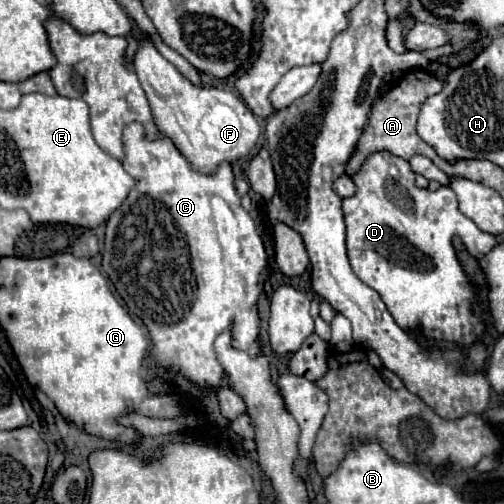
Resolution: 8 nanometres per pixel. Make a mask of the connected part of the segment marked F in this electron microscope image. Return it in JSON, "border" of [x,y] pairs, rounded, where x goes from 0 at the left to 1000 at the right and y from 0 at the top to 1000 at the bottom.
{"border":[[[278,65],[274,73],[266,137],[294,192],[313,256],[345,280],[345,288],[357,296],[357,304],[365,304],[389,339],[425,343],[433,323],[460,323],[492,308],[508,288],[516,272],[516,248],[488,204],[468,185],[381,169],[333,117],[317,109],[294,65]]]}

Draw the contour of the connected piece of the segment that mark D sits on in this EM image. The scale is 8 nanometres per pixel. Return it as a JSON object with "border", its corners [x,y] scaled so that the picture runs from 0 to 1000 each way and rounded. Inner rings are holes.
{"border":[[[770,300],[738,304],[714,343],[706,343],[698,355],[710,379],[698,391],[683,395],[679,415],[687,438],[690,514],[702,542],[714,558],[750,577],[766,613],[806,661],[817,665],[821,657],[833,657],[849,673],[905,681],[913,692],[929,696],[921,700],[921,736],[952,736],[964,716],[964,685],[952,677],[952,665],[964,649],[964,617],[952,601],[948,573],[933,562],[905,510],[897,470],[909,462],[917,478],[925,478],[925,486],[952,486],[944,478],[960,478],[960,502],[968,502],[988,482],[988,474],[980,466],[956,462],[925,427],[913,423],[905,383],[893,371],[873,371],[869,379],[825,371],[813,323]]]}

